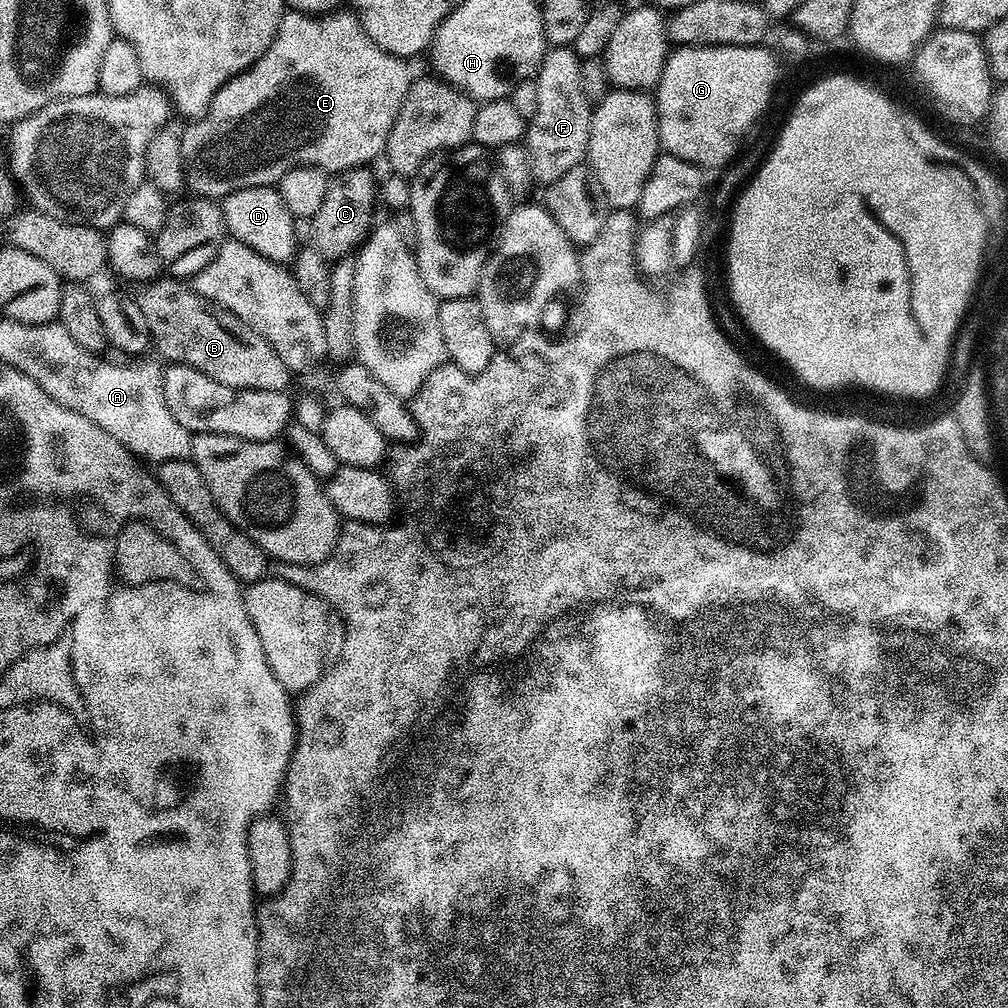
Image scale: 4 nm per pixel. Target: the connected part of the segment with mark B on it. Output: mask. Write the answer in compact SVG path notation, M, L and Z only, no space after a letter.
M157 278L143 292L144 300L139 301L139 306L146 318L150 344L161 352L159 355L165 361L188 364L194 370L202 370L202 374L214 378L214 382L235 388L283 392L289 387L287 384L294 380L286 362L278 358L278 350L274 350L262 334L246 326L246 322L232 312L202 298L187 283L176 278Z

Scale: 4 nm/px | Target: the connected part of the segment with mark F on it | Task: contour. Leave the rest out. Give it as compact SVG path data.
M552 46L545 51L540 71L534 77L538 90L537 110L527 121L522 143L528 150L532 178L537 185L553 184L566 170L585 163L593 105L582 90L580 62L571 47Z

